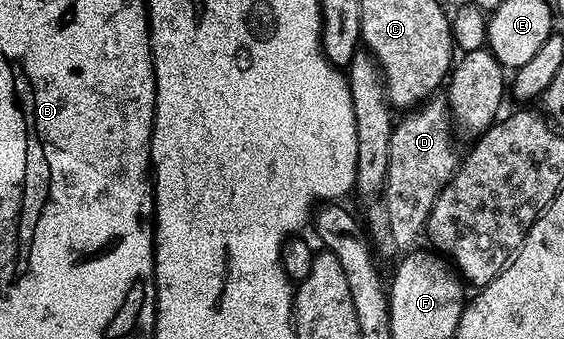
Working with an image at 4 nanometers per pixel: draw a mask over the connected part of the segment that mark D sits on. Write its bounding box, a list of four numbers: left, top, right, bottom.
[383,99,459,245]

